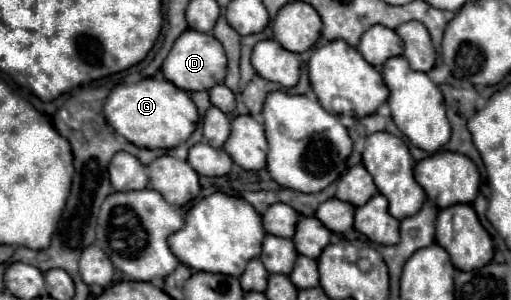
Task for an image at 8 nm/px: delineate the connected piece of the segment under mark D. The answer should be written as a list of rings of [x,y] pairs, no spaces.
[[[189,28],[177,38],[161,70],[163,70],[163,76],[175,86],[179,86],[181,90],[195,92],[195,90],[209,90],[215,84],[221,84],[225,78],[225,68],[227,68],[227,58],[221,42],[215,40],[211,34],[201,34]]]

